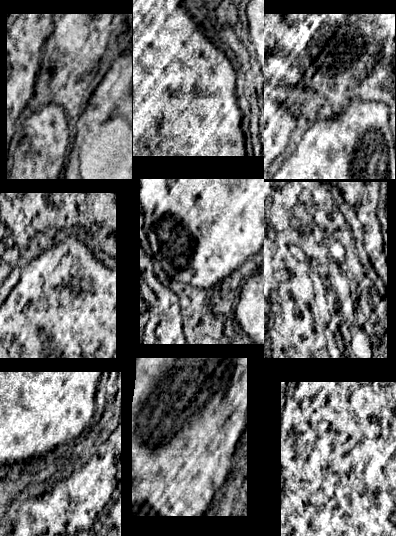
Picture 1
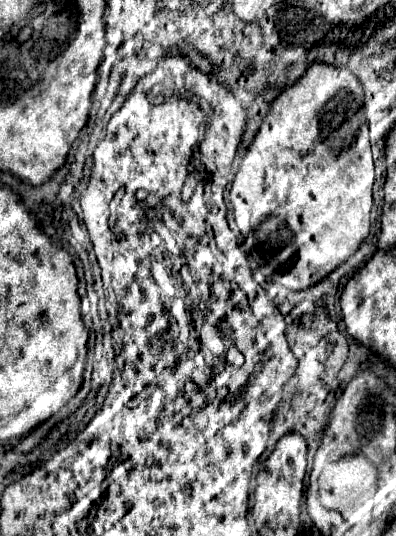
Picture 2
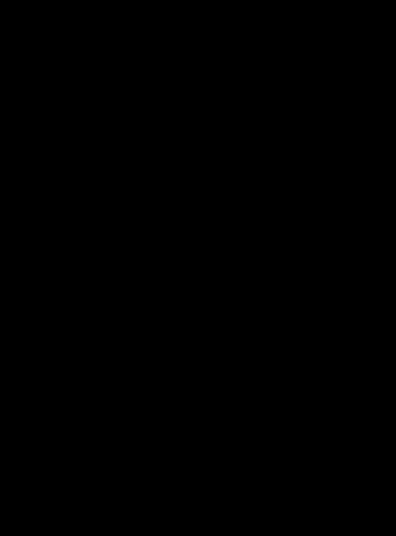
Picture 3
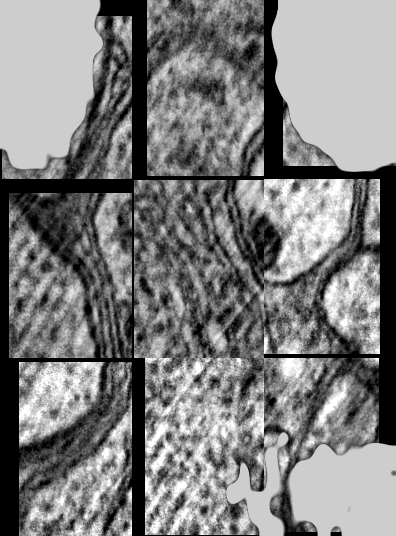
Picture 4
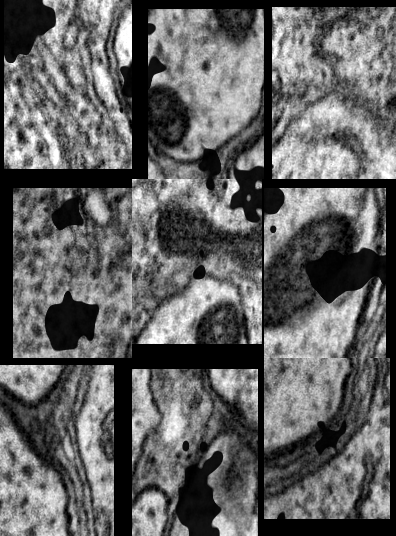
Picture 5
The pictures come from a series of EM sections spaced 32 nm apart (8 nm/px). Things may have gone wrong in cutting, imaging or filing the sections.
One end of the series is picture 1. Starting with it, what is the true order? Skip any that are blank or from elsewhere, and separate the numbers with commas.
1, 4, 5, 2

